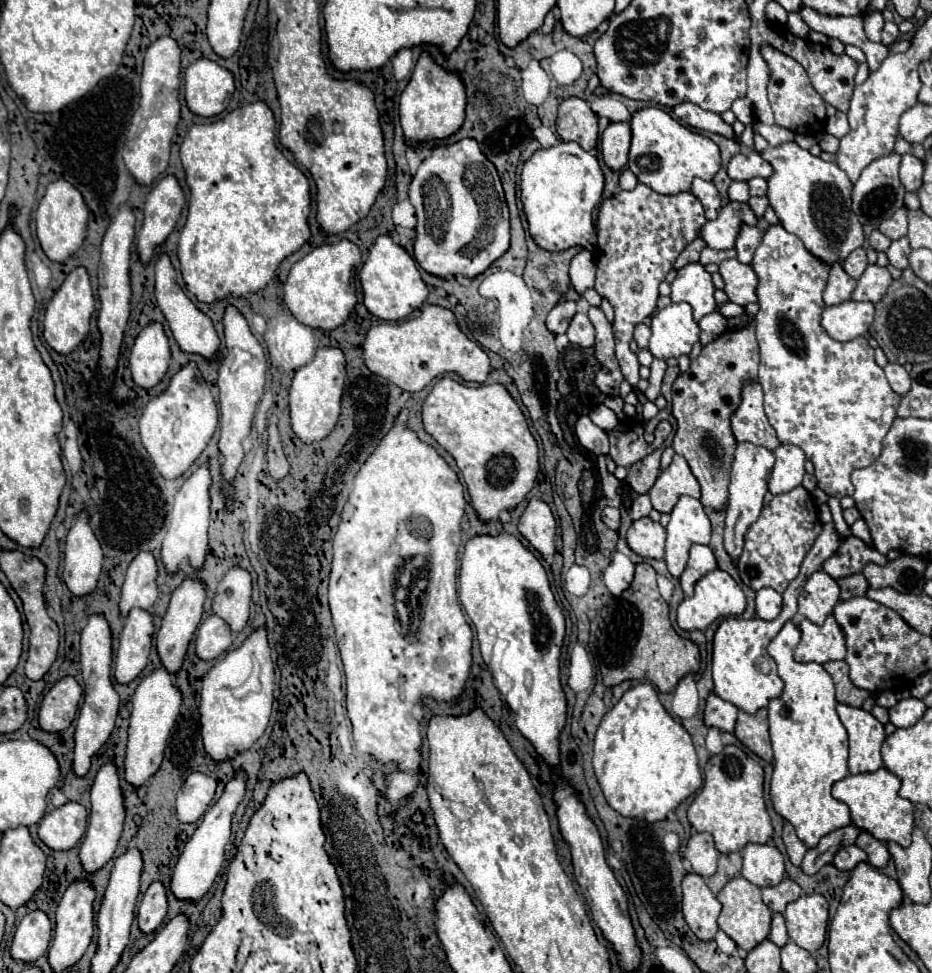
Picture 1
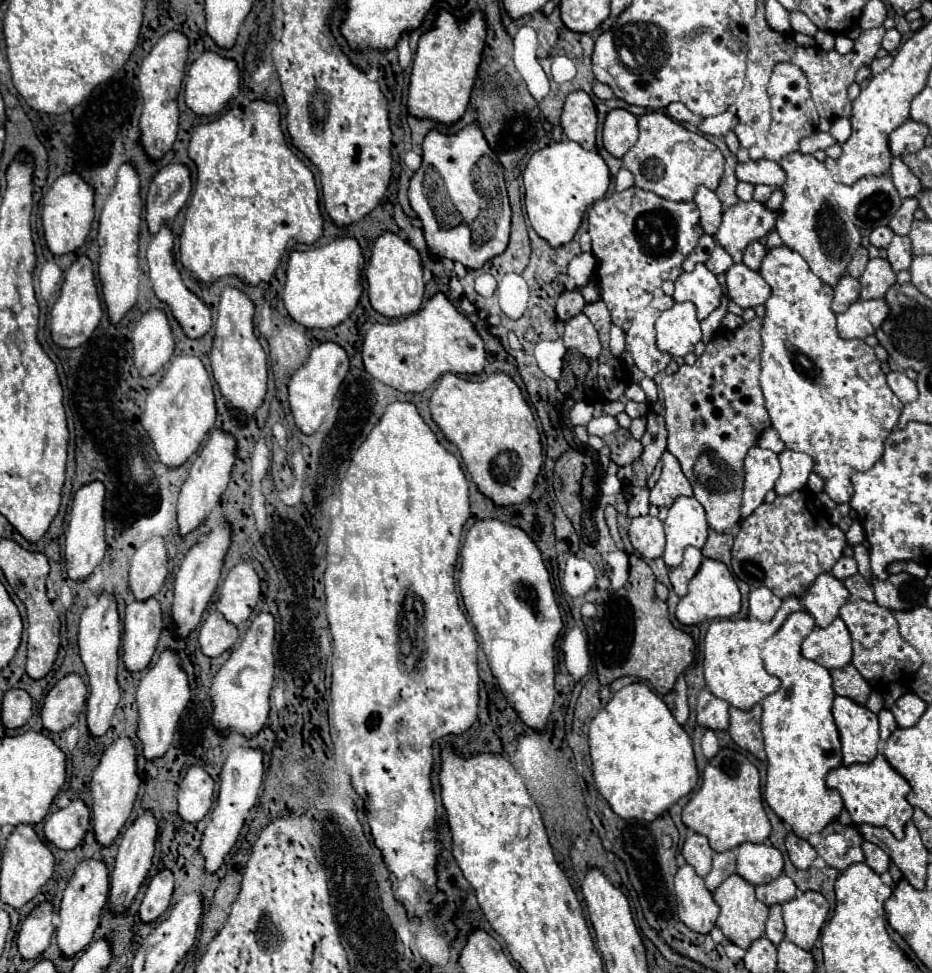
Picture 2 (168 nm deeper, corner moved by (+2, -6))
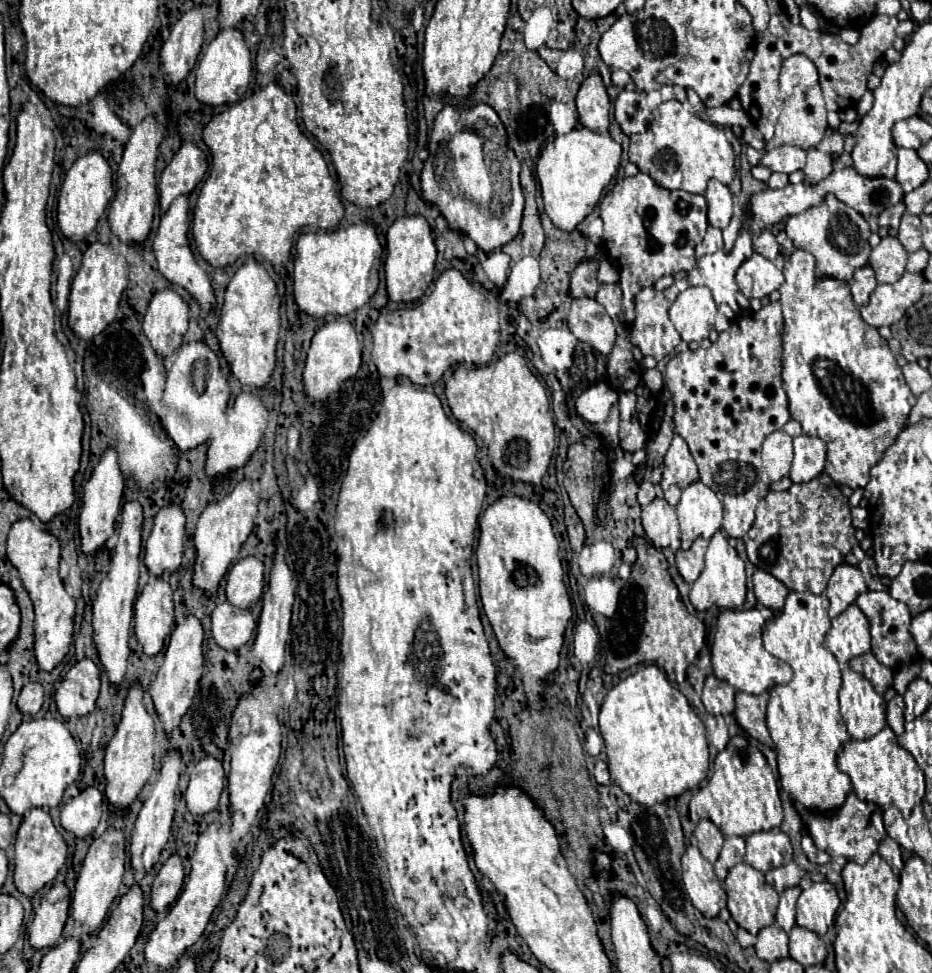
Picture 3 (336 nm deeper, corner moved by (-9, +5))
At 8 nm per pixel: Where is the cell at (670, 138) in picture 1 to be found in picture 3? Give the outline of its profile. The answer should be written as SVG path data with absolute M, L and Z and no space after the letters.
M678 100L662 102L654 110L654 122L644 134L630 136L628 158L640 172L648 174L658 186L666 190L684 190L690 194L704 194L710 180L718 180L726 186L736 176L734 150L722 128L712 122L696 118Z

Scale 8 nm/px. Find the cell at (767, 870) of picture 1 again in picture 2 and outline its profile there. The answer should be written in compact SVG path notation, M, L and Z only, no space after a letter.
M743 843L737 847L737 873L751 885L771 883L783 873L783 855L763 843Z

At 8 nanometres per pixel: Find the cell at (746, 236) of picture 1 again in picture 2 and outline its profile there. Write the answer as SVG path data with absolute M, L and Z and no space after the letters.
M753 241L753 243L745 249L745 253L743 253L743 263L745 263L749 269L757 271L759 265L761 265L761 261L763 261L763 257L765 257L765 253L767 253L767 247L765 247L761 241Z

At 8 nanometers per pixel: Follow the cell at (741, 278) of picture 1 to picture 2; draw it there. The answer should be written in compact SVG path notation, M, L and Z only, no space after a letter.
M733 263L727 271L727 289L729 297L743 309L757 307L767 301L771 287L763 281L757 271L751 271L743 263Z

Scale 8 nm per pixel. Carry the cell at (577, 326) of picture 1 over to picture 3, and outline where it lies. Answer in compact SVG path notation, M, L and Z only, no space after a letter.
M582 298L570 302L568 312L568 330L580 340L590 344L594 350L602 354L610 354L616 342L616 328L610 316L606 316L604 308L594 298Z

